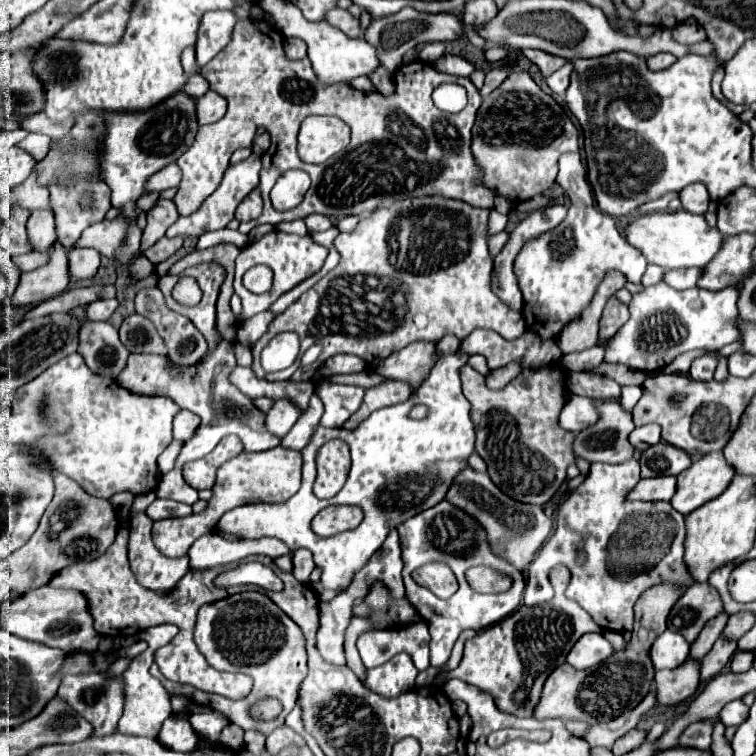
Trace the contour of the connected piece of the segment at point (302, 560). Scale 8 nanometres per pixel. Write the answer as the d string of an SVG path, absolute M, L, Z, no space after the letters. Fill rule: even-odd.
M300 548L292 554L292 562L294 562L294 576L302 582L308 584L308 576L312 574L312 570L316 568L314 560L312 560L312 552L308 552L306 548Z

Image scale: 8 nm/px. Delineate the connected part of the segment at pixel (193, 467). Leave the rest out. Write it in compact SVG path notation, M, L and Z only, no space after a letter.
M226 436L226 440L222 440L222 444L218 444L208 456L196 460L196 462L188 462L182 468L184 480L188 484L192 484L198 490L206 490L212 488L216 482L216 472L218 468L228 462L228 458L234 458L238 454L242 454L244 448L240 444L240 440L236 436Z

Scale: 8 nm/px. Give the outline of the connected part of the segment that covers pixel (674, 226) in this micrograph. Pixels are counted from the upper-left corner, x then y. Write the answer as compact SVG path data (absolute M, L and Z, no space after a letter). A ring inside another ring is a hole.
M678 210L678 212L656 212L636 218L626 228L626 240L646 256L648 264L658 264L666 270L676 270L692 266L704 268L722 248L724 236L720 234L718 228L710 228L704 216Z

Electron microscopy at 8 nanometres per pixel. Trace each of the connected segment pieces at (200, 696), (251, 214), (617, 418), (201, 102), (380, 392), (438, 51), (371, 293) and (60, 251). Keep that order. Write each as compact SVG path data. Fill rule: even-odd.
M244 590L234 596L228 596L224 600L216 600L210 604L204 604L198 612L198 620L194 626L194 642L216 670L226 670L226 672L242 672L254 678L254 688L252 692L242 698L242 700L228 700L224 696L216 694L204 694L200 690L186 690L186 684L170 682L166 680L158 665L154 662L150 668L150 673L154 678L158 678L168 692L172 694L184 694L196 704L206 704L214 710L220 710L228 714L230 722L242 726L244 730L260 730L264 734L270 734L276 726L284 724L286 714L294 708L298 700L298 690L302 680L306 678L306 640L300 628L264 594L256 590ZM264 696L276 696L284 710L280 716L274 720L256 720L250 716L250 708L260 702Z
M256 188L240 202L240 206L236 208L236 218L240 222L248 222L252 218L258 218L260 212L262 212L262 198L260 198L258 188Z
M616 400L596 402L596 406L598 406L598 412L600 412L600 420L594 426L578 432L578 436L574 440L576 456L586 458L588 462L608 462L608 464L620 464L620 462L630 460L634 456L634 448L632 448L632 444L628 440L630 432L634 430L632 414L626 412L620 406L620 402L616 402Z
M208 90L204 96L196 98L196 112L198 112L198 124L212 124L224 116L226 100L220 98L216 92Z
M386 380L374 388L368 388L362 406L358 408L358 412L354 412L350 416L350 420L344 424L344 428L354 430L358 426L358 422L366 420L374 410L406 402L410 396L412 396L412 386L402 380Z
M440 42L426 44L426 46L420 50L420 60L424 60L424 62L434 62L434 60L438 60L442 54L444 54L444 44L440 44Z
M442 196L406 198L388 208L374 210L354 232L338 234L334 246L342 256L340 264L314 288L304 292L286 312L278 314L270 324L270 334L264 334L252 348L252 368L260 378L272 382L288 380L302 368L300 358L312 344L322 344L324 348L320 358L310 366L312 370L336 354L356 354L370 368L376 368L380 360L420 338L438 342L444 334L452 332L464 340L476 328L488 328L506 340L514 340L526 330L522 310L508 308L490 288L492 258L488 254L488 210L484 208ZM416 274L438 276L416 278ZM390 284L402 284L408 296L404 310L394 314L394 322L384 322L384 314L390 316ZM384 324L400 325L384 332ZM286 330L300 336L298 360L286 370L260 374L264 372L260 364L262 348L278 332Z
M57 241L53 245L52 258L46 266L22 274L16 292L8 298L6 306L14 308L20 304L40 304L52 296L58 296L70 286L70 270L66 249Z

